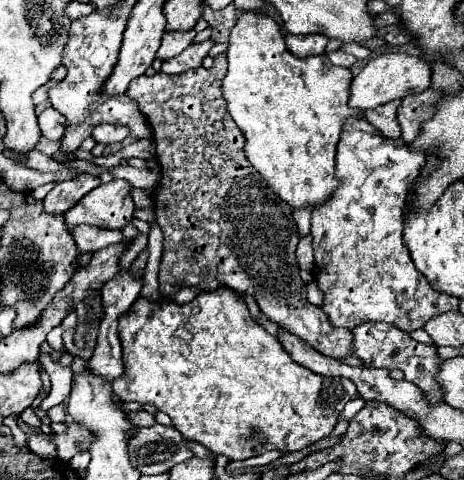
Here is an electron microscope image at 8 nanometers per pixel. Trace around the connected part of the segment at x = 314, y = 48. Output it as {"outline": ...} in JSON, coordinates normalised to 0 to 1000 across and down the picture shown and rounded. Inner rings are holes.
{"outline":[[[616,73],[616,102],[638,119],[672,119],[694,115],[707,81],[694,73]]]}

